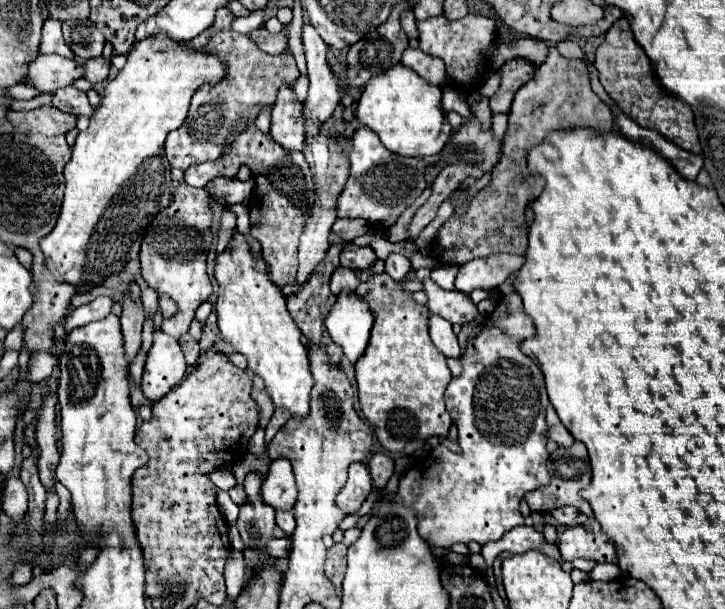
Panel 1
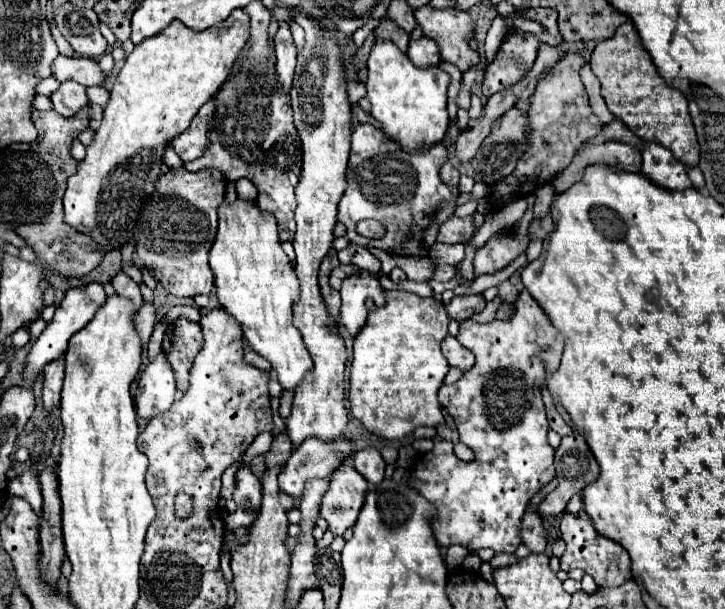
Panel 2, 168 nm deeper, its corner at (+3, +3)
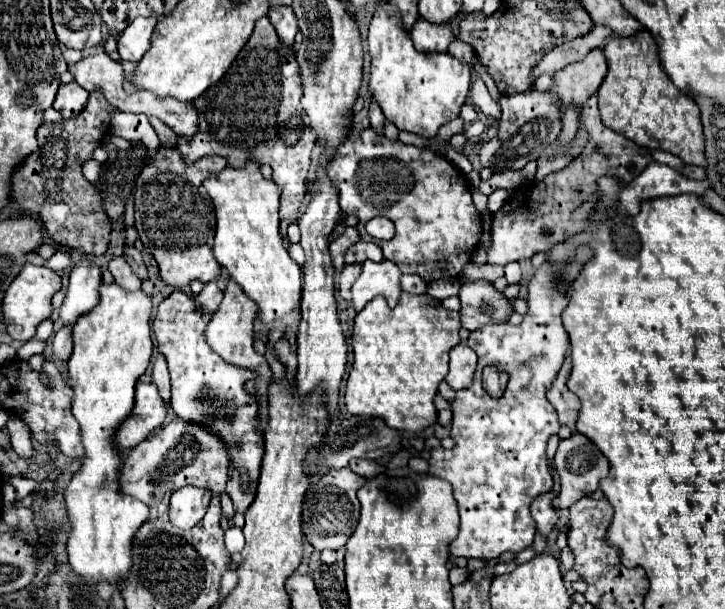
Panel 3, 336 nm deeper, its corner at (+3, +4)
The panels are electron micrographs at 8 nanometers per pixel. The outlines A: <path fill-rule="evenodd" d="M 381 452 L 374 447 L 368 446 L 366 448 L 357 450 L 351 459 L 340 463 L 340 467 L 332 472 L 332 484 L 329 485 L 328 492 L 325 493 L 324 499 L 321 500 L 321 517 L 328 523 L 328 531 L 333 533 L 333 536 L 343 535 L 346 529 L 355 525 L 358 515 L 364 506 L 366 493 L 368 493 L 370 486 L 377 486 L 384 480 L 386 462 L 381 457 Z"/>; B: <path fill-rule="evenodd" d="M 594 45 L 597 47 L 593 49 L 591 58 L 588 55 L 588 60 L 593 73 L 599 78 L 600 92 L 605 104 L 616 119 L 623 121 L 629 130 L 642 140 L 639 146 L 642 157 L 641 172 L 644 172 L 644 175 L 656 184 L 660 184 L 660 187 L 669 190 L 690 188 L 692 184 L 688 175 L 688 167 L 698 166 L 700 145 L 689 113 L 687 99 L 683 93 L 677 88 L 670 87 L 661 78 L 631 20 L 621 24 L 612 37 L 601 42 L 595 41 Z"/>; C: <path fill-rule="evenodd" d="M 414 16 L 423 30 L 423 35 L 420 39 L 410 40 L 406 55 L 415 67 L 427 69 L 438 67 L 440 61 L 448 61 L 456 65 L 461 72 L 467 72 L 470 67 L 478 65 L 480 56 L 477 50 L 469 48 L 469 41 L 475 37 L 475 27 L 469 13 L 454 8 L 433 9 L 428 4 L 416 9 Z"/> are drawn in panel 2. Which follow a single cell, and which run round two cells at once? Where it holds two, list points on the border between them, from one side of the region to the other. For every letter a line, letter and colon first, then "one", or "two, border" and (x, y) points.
A: two, border (351, 459), (352, 466), (370, 485)
B: two, border (642, 140), (655, 140), (666, 146), (678, 160), (688, 166)
C: two, border (422, 36), (428, 36), (437, 45), (440, 60)

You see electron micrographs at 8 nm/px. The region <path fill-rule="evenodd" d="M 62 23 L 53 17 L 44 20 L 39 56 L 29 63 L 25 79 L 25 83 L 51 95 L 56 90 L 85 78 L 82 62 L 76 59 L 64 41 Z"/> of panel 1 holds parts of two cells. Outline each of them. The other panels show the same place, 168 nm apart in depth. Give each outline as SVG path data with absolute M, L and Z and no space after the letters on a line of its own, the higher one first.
M49 17L44 20L41 44L39 46L39 55L60 55L65 58L75 59L66 41L64 41L63 32L61 30L63 21L57 21L57 18Z
M39 55L29 63L25 83L54 95L56 90L73 85L74 81L85 78L85 70L78 59L60 55Z

